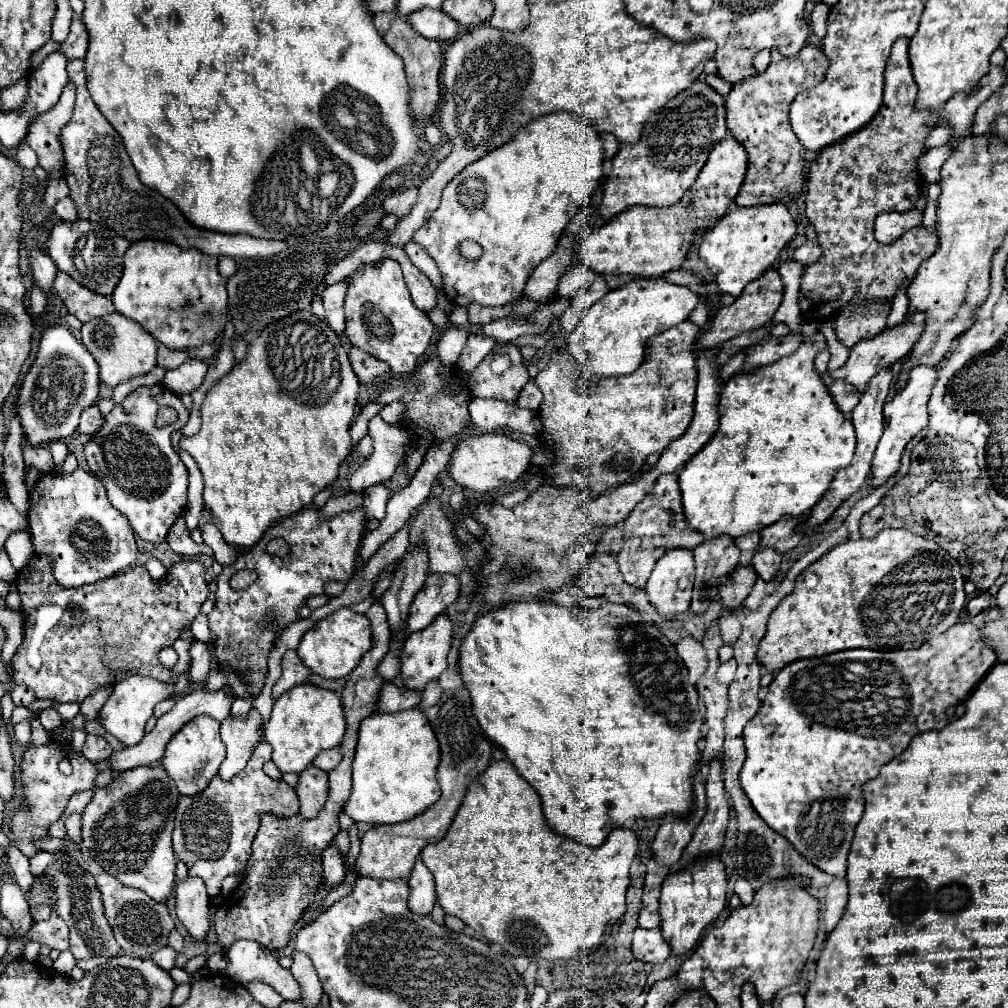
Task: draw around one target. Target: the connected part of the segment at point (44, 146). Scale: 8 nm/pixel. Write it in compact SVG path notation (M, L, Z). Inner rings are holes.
M68 81L58 105L54 105L52 111L46 111L40 117L36 117L30 125L26 141L36 151L40 167L46 171L62 169L64 165L64 155L60 147L60 129L72 117L74 99L76 99L76 91L74 85Z

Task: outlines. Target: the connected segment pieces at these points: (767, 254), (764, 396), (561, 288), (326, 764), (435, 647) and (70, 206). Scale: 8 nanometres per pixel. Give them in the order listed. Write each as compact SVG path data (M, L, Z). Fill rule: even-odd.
M768 203L756 207L734 207L726 213L702 239L698 247L700 259L712 275L712 283L720 293L738 297L748 281L758 279L778 259L780 251L796 235L796 225L784 203Z
M819 332L812 339L805 339L790 357L782 357L776 363L752 371L742 371L730 377L722 387L718 403L720 427L716 437L712 437L678 475L684 513L694 529L702 531L706 537L718 537L722 533L740 537L768 527L784 515L798 517L820 501L834 473L852 461L856 447L854 425L840 413L822 375L814 367L814 355L826 346L825 337Z
M580 263L570 265L558 281L558 295L574 297L580 289L584 289L592 283L592 277L594 277L594 273L590 269L584 269L584 265L580 265Z
M332 749L332 751L320 751L320 755L316 755L316 759L312 761L312 765L320 767L322 771L330 771L332 765L340 763L340 749Z
M446 613L436 617L436 621L432 621L432 625L428 625L428 629L410 633L406 637L402 653L400 653L400 677L404 681L404 687L410 691L424 691L424 687L430 681L438 679L442 675L442 671L446 671L446 667L448 667L450 647L452 647L452 623L446 617Z
M66 197L66 199L60 199L60 201L56 203L54 213L56 213L60 219L64 219L64 221L74 221L74 219L78 219L76 207L74 207L74 203L72 203L68 197Z

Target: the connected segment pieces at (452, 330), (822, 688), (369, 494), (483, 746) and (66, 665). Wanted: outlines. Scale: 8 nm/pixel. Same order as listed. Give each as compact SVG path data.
M454 325L444 329L442 339L438 341L438 357L442 359L444 365L448 365L448 367L456 365L456 361L460 357L460 351L464 349L468 337L470 337L470 331L454 327Z
M956 623L948 631L944 631L942 635L936 635L930 641L926 641L922 647L910 649L910 651L904 651L904 649L896 649L896 651L848 649L848 651L832 653L828 657L810 657L810 659L802 659L802 661L792 661L790 665L780 669L780 673L774 677L774 681L768 687L768 695L762 701L760 711L744 729L746 761L744 761L742 771L740 771L740 785L742 785L744 793L748 795L752 807L768 823L768 827L772 827L774 831L784 835L808 861L812 861L822 871L834 875L834 877L846 877L846 855L850 849L850 841L854 837L854 827L864 813L862 785L866 781L870 781L872 777L876 777L884 763L892 761L894 757L898 757L908 747L910 739L916 735L916 727L918 727L918 733L942 729L948 723L946 713L944 713L946 707L962 703L974 691L974 687L980 683L980 679L994 667L994 663L996 663L994 649L984 641L980 631L970 623Z
M374 485L364 491L364 513L368 513L368 519L382 519L386 501L392 497L392 493L384 485Z
M464 687L444 693L440 703L426 709L424 713L440 743L440 763L436 771L436 779L440 785L440 799L434 805L430 805L424 813L416 815L406 823L378 825L368 829L362 837L362 849L356 861L358 875L378 877L378 879L408 879L420 851L428 844L437 843L446 835L456 809L462 803L468 783L490 763L492 743L486 739L476 717L472 715L470 695Z
M48 557L30 559L18 573L16 585L24 609L24 641L12 657L12 667L16 683L32 687L38 699L54 699L58 703L82 703L100 685L114 685L135 674L170 681L172 675L158 661L158 651L162 647L170 647L174 639L180 637L180 629L194 621L208 597L204 567L198 561L188 559L174 563L170 567L170 579L160 581L152 581L146 567L132 567L120 575L78 589L64 589L52 579Z

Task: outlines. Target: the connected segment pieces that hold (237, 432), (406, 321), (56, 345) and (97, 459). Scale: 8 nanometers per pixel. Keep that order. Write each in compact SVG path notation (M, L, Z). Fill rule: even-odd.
M312 311L304 319L286 317L268 325L268 329L250 341L246 359L212 385L200 407L200 431L192 437L182 437L180 447L194 457L202 471L204 503L216 517L212 521L226 543L252 547L276 519L306 509L318 491L336 481L340 461L352 451L348 429L354 417L358 389L360 381L350 367L338 335ZM298 345L302 347L300 367Z
M382 259L382 261L376 261L376 263L366 263L366 265L360 265L344 281L348 285L346 299L344 299L344 313L346 313L346 337L350 339L350 343L354 347L374 355L376 359L386 361L390 365L392 373L398 373L398 375L412 373L420 355L426 351L426 347L432 339L434 325L428 319L428 315L414 305L414 301L410 297L410 291L404 283L404 277L402 277L400 263L394 261L394 259Z
M48 325L42 333L36 359L18 391L18 415L28 443L44 445L70 437L78 427L80 413L96 401L98 385L98 367L86 347L64 325Z
M162 385L134 389L122 405L116 405L108 415L104 429L84 447L90 471L94 471L108 493L110 503L120 509L132 529L144 541L162 543L174 519L184 511L188 497L188 469L180 455L170 445L172 431L184 427L190 413L180 397ZM160 405L170 405L178 411L178 421L166 427L156 425Z

